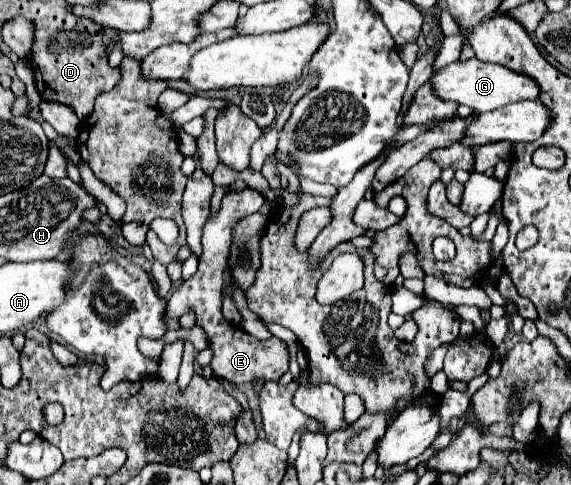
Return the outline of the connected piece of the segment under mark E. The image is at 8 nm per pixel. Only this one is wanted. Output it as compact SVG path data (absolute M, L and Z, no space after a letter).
M246 189L240 193L228 193L222 199L220 211L216 215L210 215L204 233L202 233L202 255L198 263L198 271L182 281L182 285L170 295L168 307L166 307L166 318L180 318L184 313L194 313L196 315L196 325L204 329L208 335L208 347L212 351L212 375L220 381L232 383L232 385L242 385L242 383L254 383L254 381L278 381L290 365L290 353L286 345L278 337L270 337L266 341L260 341L240 327L228 323L222 317L222 289L224 289L224 269L228 267L228 253L230 253L230 243L232 243L232 229L238 225L244 217L256 213L266 201L266 195L256 191L256 189Z

